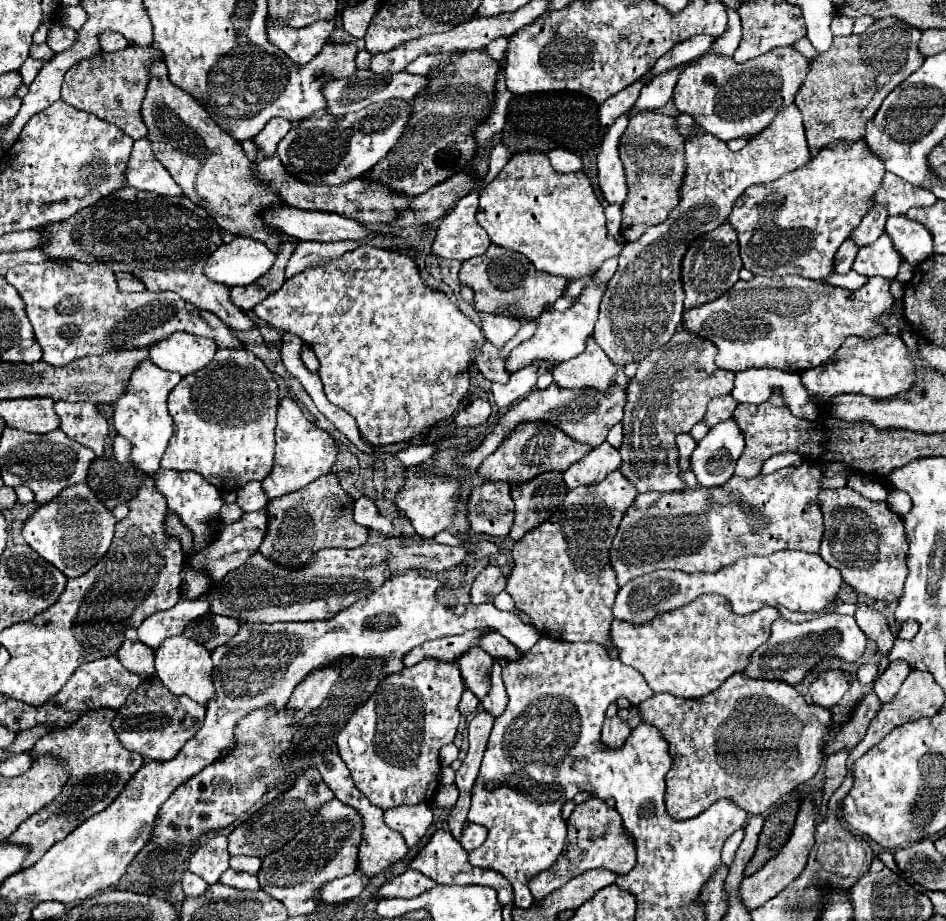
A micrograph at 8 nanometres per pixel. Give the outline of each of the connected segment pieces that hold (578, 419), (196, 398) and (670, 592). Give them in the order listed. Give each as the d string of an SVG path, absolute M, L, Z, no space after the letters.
M551 383L547 389L531 391L523 401L519 401L513 409L509 409L505 413L505 417L501 419L501 423L495 427L495 431L479 445L479 449L459 455L457 461L465 463L465 467L471 469L471 471L479 469L481 461L499 447L505 431L509 431L517 421L535 421L535 419L553 421L553 425L559 427L561 431L565 431L571 439L577 439L581 443L589 443L591 447L597 447L607 439L609 429L623 419L625 401L627 401L625 389L619 383L613 383L609 393L601 393L601 391L593 391L593 389L589 389L589 391L567 391L567 389Z
M219 349L213 361L203 371L183 377L181 383L173 387L167 405L173 419L173 437L169 439L167 451L161 459L163 469L201 473L211 485L221 491L235 491L249 481L263 481L269 475L275 455L275 415L279 393L271 371L257 355L247 349Z
M775 551L773 555L751 555L745 559L739 559L739 563L733 563L731 567L723 567L715 573L683 573L683 571L653 571L649 575L641 575L627 585L623 585L617 593L613 613L617 619L631 621L631 623L643 623L647 619L653 619L653 615L663 611L673 611L675 607L683 607L685 603L691 603L699 595L705 593L717 593L723 595L729 603L733 603L733 611L745 611L749 607L749 613L759 611L765 607L777 607L785 605L791 611L801 613L817 613L823 607L827 607L833 599L837 599L837 591L841 585L841 575L837 569L827 565L819 555L805 553L805 551Z

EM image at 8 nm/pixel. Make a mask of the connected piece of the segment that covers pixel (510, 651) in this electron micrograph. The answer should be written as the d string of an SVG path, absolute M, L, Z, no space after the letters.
M493 631L483 633L481 639L475 643L475 647L485 649L485 651L487 651L491 657L495 657L495 659L505 657L505 659L513 661L513 659L519 659L519 657L521 657L521 653L513 647L513 643L505 643L505 637L501 637L501 635L493 633Z

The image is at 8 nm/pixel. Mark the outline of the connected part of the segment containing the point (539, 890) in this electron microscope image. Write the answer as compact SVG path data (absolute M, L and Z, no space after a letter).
M591 797L585 803L577 805L571 817L567 819L567 841L561 855L551 867L541 871L541 875L529 879L529 891L533 893L535 901L541 901L545 895L553 893L555 889L563 887L567 881L585 871L605 867L615 871L617 875L625 875L625 871L631 871L633 865L635 865L633 839L623 831L619 813L613 807L609 807L603 799Z

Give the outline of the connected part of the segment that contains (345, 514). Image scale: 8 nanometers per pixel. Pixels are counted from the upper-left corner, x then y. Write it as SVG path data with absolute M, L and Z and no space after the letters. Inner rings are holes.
M337 473L315 479L301 491L271 499L267 503L269 527L261 543L261 553L283 567L301 567L323 547L359 547L367 541L367 529L353 521L353 499L343 491Z

